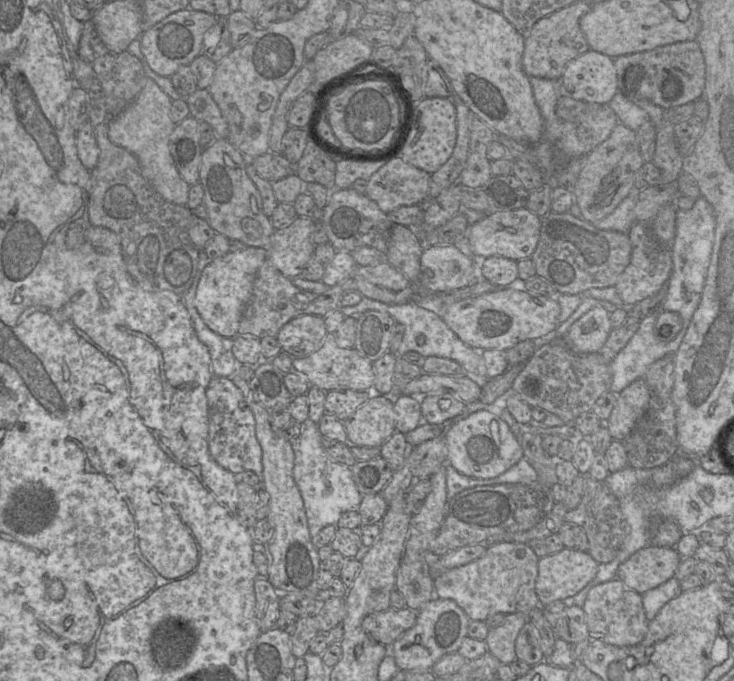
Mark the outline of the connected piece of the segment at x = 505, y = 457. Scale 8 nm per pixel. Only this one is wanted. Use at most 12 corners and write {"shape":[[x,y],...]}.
{"shape":[[485,409],[443,436],[447,463],[497,477],[524,457],[509,425]]}

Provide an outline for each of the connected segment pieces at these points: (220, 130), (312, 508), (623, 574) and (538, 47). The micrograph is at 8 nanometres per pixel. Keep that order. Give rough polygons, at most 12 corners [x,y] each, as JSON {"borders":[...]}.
{"borders":[[[208,89],[185,100],[190,116],[227,138],[227,122]],[[318,424],[290,440],[313,539],[358,510],[351,467],[326,454]],[[649,544],[617,578],[644,594],[674,577],[675,547]],[[593,3],[541,18],[525,37],[527,76],[560,79],[590,50],[580,18]]]}

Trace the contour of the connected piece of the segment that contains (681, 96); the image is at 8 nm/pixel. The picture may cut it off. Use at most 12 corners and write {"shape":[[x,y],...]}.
{"shape":[[698,43],[614,58],[618,91],[663,110],[704,98]]}

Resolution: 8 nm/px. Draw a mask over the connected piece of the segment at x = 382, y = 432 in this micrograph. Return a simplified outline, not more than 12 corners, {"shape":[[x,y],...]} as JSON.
{"shape":[[372,394],[342,422],[350,445],[396,431],[394,397]]}

